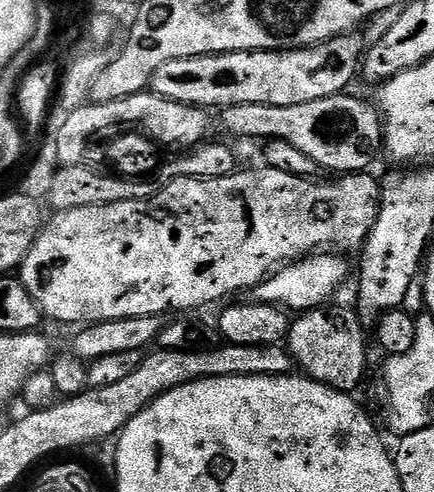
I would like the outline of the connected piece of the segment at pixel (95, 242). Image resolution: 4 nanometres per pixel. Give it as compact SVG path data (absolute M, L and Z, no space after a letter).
M261 166L256 172L242 172L236 170L229 176L213 178L212 180L194 180L188 176L172 179L172 184L167 184L158 189L155 195L148 200L130 200L129 202L117 202L116 204L98 204L97 206L85 206L74 208L68 212L56 211L55 217L44 223L42 232L35 240L35 245L29 250L29 254L23 259L22 266L17 270L18 279L22 280L25 290L33 294L38 302L44 317L48 321L56 320L59 324L79 324L78 326L90 326L120 320L121 318L141 318L142 316L163 316L167 312L171 314L191 314L194 308L203 308L206 304L215 304L234 292L243 292L254 289L256 284L263 283L268 276L272 275L280 266L288 262L294 262L318 253L320 250L330 250L335 254L358 253L363 243L367 240L369 230L379 213L379 197L381 184L374 180L371 174L347 174L342 178L335 178L332 184L322 184L322 179L294 176L282 170Z

